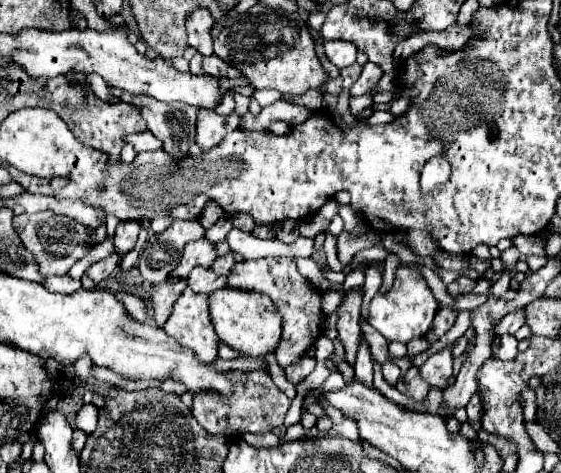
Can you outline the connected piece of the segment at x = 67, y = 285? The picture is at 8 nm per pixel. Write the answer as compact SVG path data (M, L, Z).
M44 277L44 287L48 287L50 291L70 293L70 291L78 291L80 281L70 279L70 277Z

